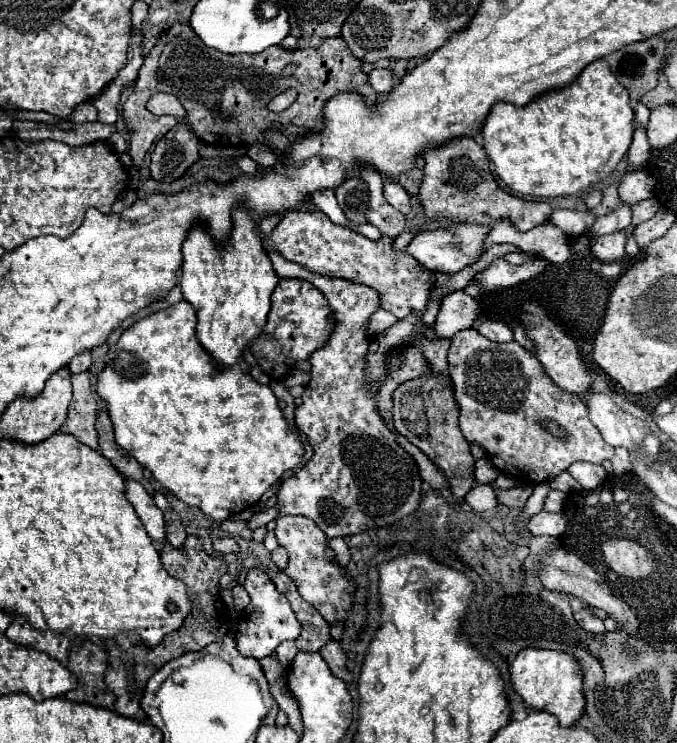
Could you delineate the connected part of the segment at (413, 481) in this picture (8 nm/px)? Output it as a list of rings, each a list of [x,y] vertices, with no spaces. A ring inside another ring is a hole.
[[[270,253],[274,271],[278,277],[298,277],[306,279],[316,285],[328,299],[328,303],[334,309],[334,315],[338,319],[338,325],[334,327],[332,337],[328,339],[328,345],[324,349],[318,349],[312,355],[312,379],[302,395],[302,405],[296,409],[296,425],[308,435],[308,443],[314,449],[312,459],[298,469],[290,479],[282,481],[278,491],[278,509],[280,515],[304,515],[312,519],[326,537],[350,537],[354,533],[362,533],[374,527],[386,527],[394,521],[410,515],[416,511],[422,499],[422,479],[418,475],[418,465],[412,459],[410,453],[406,453],[400,443],[396,441],[396,435],[388,429],[386,421],[378,413],[376,405],[376,391],[372,389],[372,383],[368,379],[368,321],[372,313],[380,309],[380,295],[376,289],[360,283],[352,283],[348,279],[332,279],[324,275],[312,275],[304,267],[296,263],[284,261],[278,253]]]

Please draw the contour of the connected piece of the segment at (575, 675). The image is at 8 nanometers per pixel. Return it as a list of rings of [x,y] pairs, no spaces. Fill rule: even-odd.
[[[526,647],[512,661],[510,677],[514,689],[522,695],[530,709],[540,709],[556,715],[564,727],[574,725],[584,713],[584,671],[578,657],[572,653]]]

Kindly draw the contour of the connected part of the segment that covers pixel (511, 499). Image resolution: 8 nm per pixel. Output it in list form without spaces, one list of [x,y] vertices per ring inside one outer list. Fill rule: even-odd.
[[[492,483],[496,495],[498,495],[498,503],[500,505],[506,505],[506,507],[524,507],[526,499],[532,495],[532,485],[520,485],[520,487],[514,487],[514,489],[500,489]]]

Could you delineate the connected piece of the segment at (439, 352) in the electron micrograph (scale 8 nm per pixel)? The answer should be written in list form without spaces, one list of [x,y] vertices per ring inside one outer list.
[[[420,335],[420,337],[417,337],[414,345],[428,359],[430,369],[434,373],[440,373],[440,375],[449,377],[447,354],[448,347],[450,347],[450,339],[436,339],[434,341],[434,339],[425,339]]]

